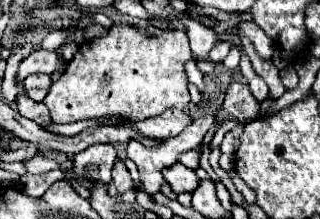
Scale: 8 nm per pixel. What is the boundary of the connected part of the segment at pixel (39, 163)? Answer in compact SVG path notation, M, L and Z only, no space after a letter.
M36 155L28 161L24 161L24 167L28 173L34 173L34 175L40 175L40 173L48 173L52 169L58 169L60 165L54 161L54 159L48 159L44 155Z

